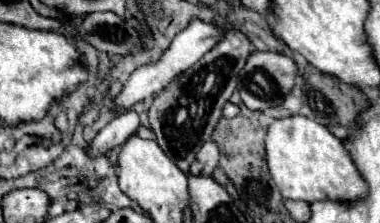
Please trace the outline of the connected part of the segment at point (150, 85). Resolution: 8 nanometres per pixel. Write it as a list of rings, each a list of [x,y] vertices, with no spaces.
[[[193,19],[187,29],[183,29],[181,33],[175,35],[175,39],[173,39],[171,45],[165,49],[165,53],[161,55],[161,59],[159,59],[157,63],[141,65],[139,69],[135,69],[135,71],[129,75],[129,79],[125,81],[121,93],[113,99],[113,107],[117,109],[117,113],[127,111],[127,109],[131,109],[135,103],[145,101],[145,99],[157,95],[171,79],[175,79],[175,75],[179,75],[179,73],[187,71],[189,67],[193,67],[193,65],[221,39],[221,35],[223,35],[223,33],[221,33],[213,23],[203,23],[203,21],[199,21],[199,19]]]

